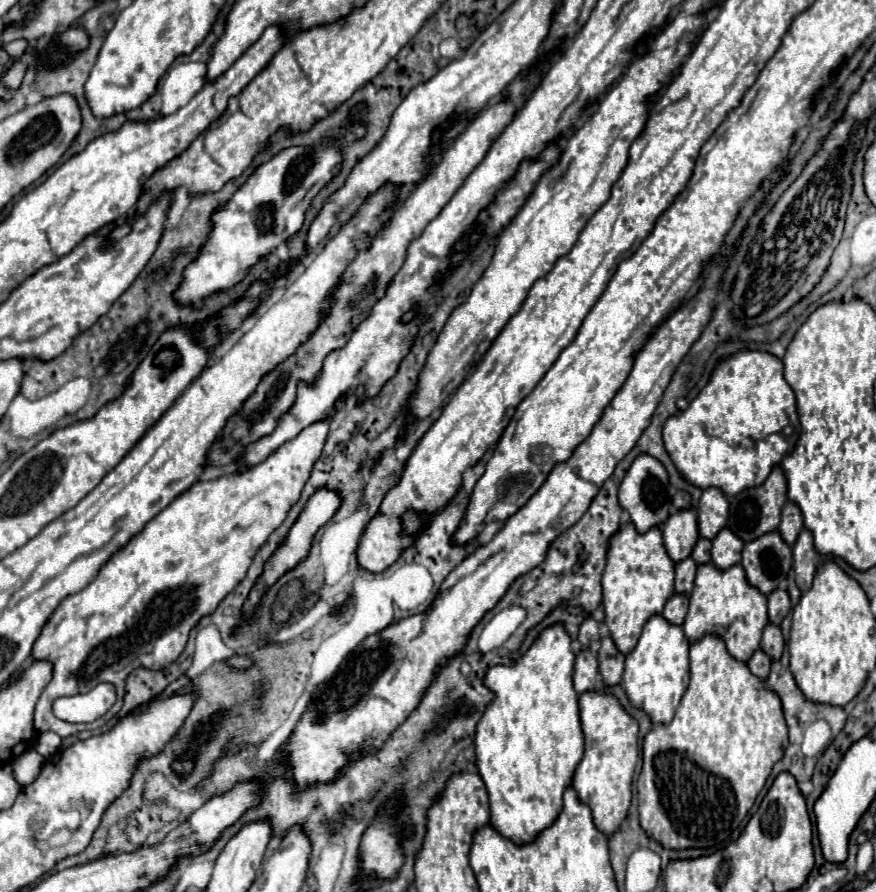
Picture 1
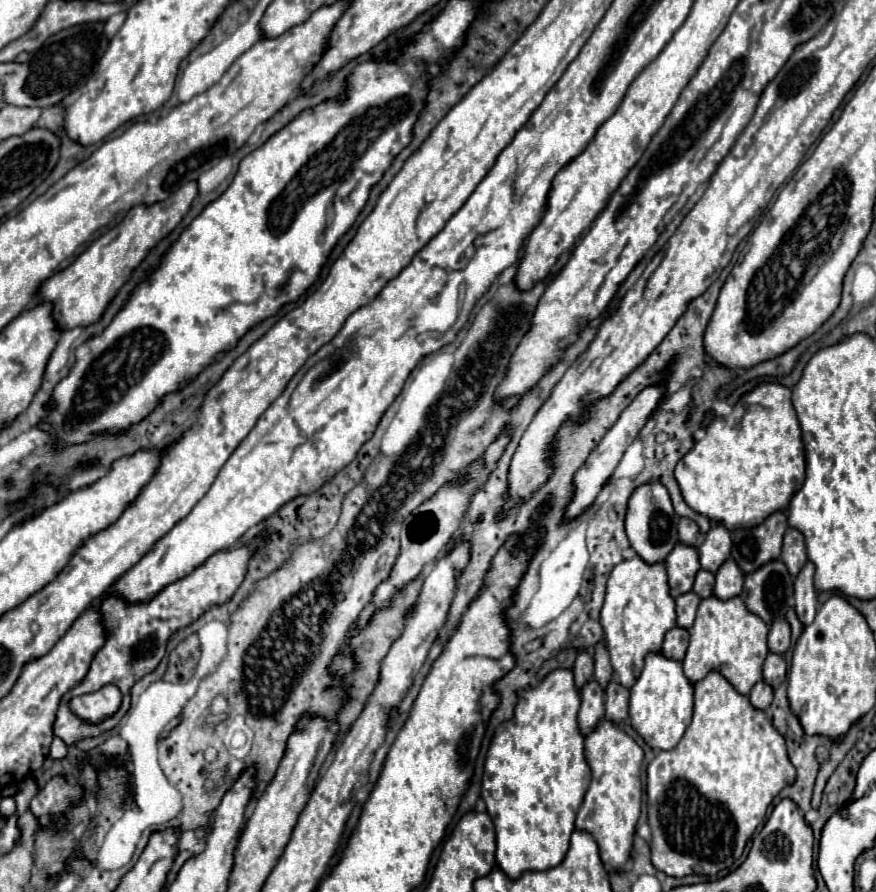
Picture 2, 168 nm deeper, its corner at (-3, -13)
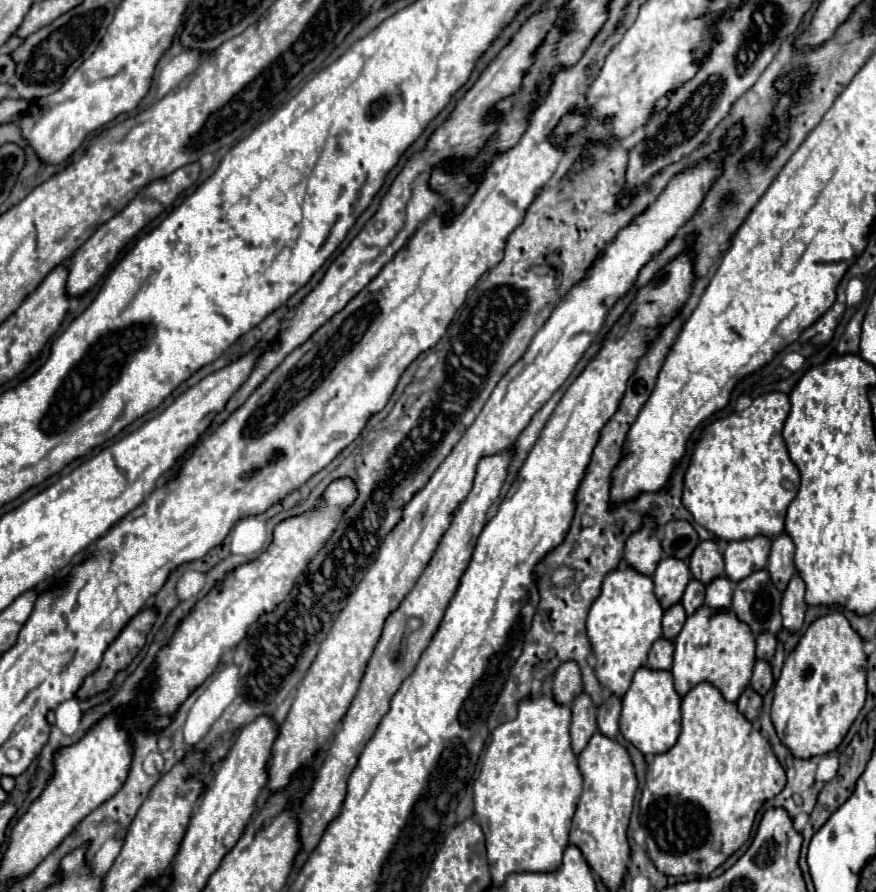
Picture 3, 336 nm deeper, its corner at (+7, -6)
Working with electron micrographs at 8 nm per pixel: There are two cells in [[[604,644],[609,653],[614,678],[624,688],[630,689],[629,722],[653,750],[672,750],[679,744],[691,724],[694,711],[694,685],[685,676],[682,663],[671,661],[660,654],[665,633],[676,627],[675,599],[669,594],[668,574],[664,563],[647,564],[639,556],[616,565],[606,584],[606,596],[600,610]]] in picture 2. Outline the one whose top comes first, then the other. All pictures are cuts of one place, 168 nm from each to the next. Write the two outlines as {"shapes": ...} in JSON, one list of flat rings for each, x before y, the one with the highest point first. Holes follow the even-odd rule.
{"shapes":[[[636,555,629,560,623,559,616,565,606,584,600,624,614,678,621,686,630,689,636,679,639,679,646,656,650,652,660,652,665,633,676,627,676,604,669,594,664,563,647,564]],[[650,652,644,668,630,688,629,722,653,750,672,750,679,744,691,724,694,711,694,685,685,676,682,663,663,657,660,652]]]}

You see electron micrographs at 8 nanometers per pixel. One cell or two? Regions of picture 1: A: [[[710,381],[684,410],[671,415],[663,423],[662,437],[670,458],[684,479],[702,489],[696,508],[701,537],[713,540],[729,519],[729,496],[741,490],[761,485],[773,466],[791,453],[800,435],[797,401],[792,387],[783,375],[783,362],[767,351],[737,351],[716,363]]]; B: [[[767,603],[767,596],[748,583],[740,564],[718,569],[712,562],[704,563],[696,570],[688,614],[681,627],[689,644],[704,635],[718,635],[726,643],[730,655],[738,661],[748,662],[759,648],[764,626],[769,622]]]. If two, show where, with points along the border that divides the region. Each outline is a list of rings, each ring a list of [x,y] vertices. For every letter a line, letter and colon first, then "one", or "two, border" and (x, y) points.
A: two, border (702, 489), (708, 486), (717, 486), (727, 497)
B: one

